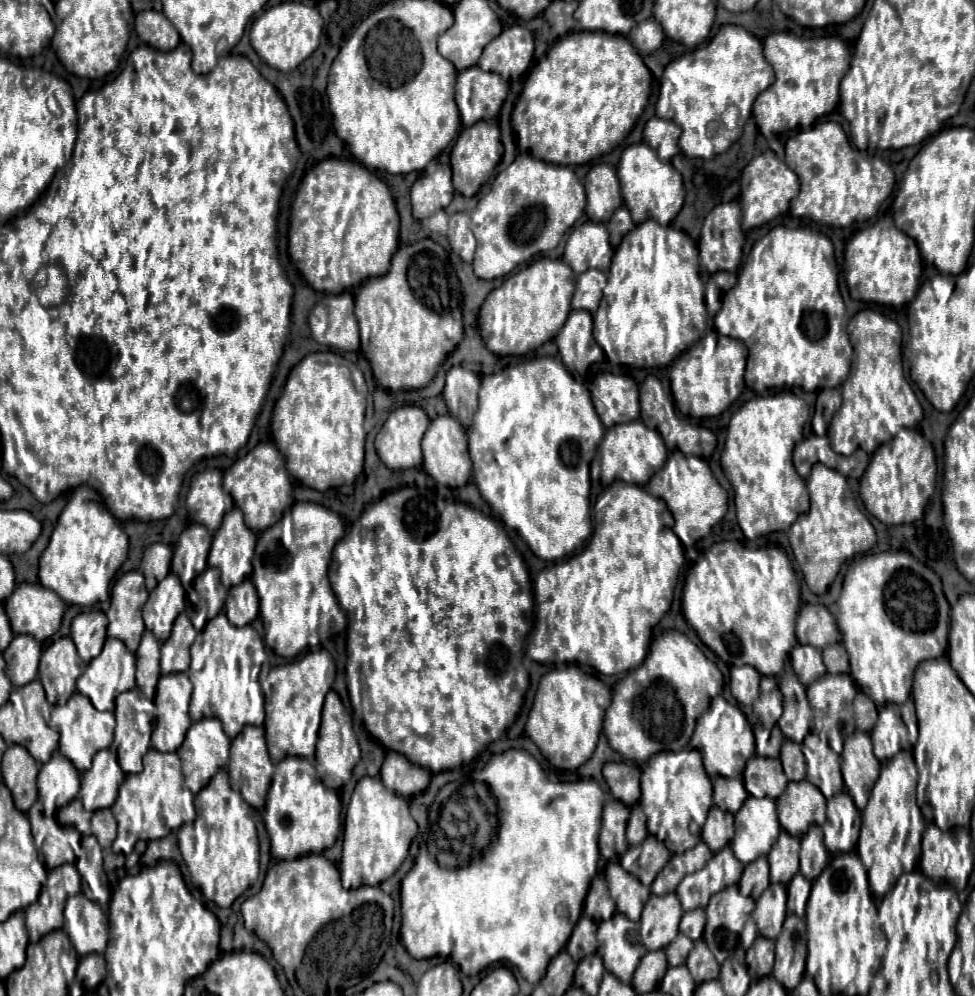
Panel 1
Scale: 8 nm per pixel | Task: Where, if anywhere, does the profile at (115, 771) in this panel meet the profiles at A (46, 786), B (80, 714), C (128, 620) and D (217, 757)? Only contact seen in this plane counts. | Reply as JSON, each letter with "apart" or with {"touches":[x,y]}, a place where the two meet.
{"A":{"touches":[80,784]},"B":{"touches":[93,758]},"C":"apart","D":"apart"}

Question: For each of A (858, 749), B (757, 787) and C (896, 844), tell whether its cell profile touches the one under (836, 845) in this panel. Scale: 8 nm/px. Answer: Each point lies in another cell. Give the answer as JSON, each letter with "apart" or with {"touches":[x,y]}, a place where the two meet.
{"A":{"touches":[852,800]},"B":"apart","C":{"touches":[859,830]}}

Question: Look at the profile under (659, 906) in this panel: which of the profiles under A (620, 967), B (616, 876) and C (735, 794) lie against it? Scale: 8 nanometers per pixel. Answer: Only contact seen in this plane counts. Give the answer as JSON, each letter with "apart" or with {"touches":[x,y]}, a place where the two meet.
{"A":{"touches":[638,937]},"B":{"touches":[643,908]},"C":"apart"}

